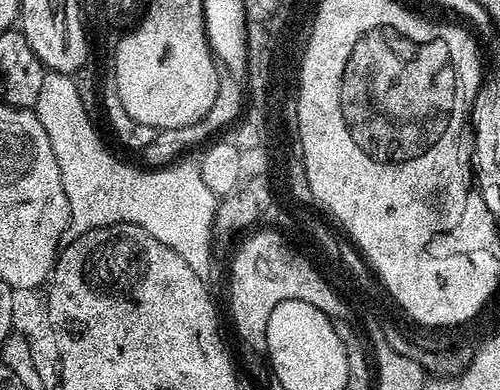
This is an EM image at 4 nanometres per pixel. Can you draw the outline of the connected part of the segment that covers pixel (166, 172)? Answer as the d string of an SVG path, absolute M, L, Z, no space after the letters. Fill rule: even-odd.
M45 72L34 112L38 123L42 123L42 127L46 130L46 135L50 139L50 147L54 147L54 159L58 159L58 167L62 171L62 187L70 203L70 223L64 232L64 245L74 243L74 239L86 235L86 231L94 231L98 227L107 225L130 223L150 231L150 235L154 235L158 243L166 243L170 251L178 251L178 255L182 255L182 259L190 263L194 275L205 279L211 278L213 225L218 198L210 191L210 187L206 187L206 183L202 183L202 175L195 164L172 163L161 168L139 167L140 169L135 169L134 166L119 161L104 146L104 141L100 138L95 123L92 122L93 114L82 105L74 77L66 73Z

